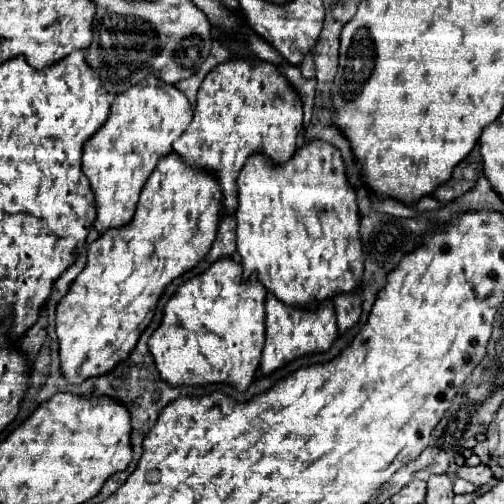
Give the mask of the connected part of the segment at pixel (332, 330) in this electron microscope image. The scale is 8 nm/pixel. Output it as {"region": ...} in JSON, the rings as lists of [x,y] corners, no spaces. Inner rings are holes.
{"region":[[[274,296],[266,298],[266,344],[262,350],[262,362],[260,362],[260,372],[262,376],[270,376],[274,370],[286,366],[288,362],[308,356],[308,354],[318,354],[318,352],[328,352],[338,338],[338,328],[336,328],[336,316],[332,302],[320,304],[316,312],[308,312],[302,308],[288,308],[286,304],[280,304]]]}

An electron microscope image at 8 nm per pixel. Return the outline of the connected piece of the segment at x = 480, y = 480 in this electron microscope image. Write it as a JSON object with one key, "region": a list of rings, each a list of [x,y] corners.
{"region":[[[478,464],[478,466],[474,466],[474,468],[470,468],[470,466],[460,466],[460,468],[456,470],[456,474],[458,474],[460,478],[464,478],[464,480],[468,480],[468,482],[476,482],[476,484],[488,484],[488,482],[492,480],[492,472],[490,472],[490,468],[484,466],[484,464]]]}

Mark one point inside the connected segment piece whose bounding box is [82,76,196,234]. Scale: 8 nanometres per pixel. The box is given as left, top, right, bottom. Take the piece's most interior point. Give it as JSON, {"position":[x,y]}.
{"position":[142,125]}

